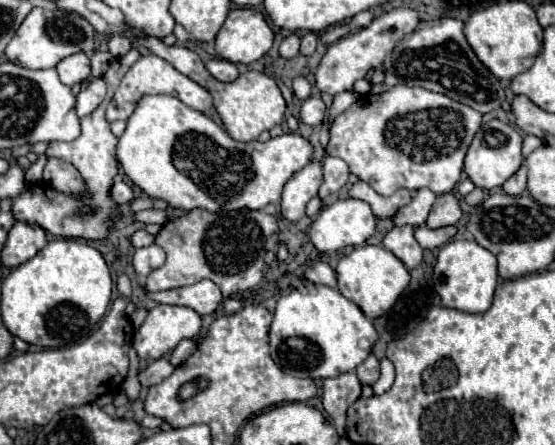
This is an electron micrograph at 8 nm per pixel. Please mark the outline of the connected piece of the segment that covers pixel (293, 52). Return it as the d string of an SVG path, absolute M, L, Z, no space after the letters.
M296 35L286 37L280 45L280 57L296 57L298 55L298 45L300 45L300 39Z

